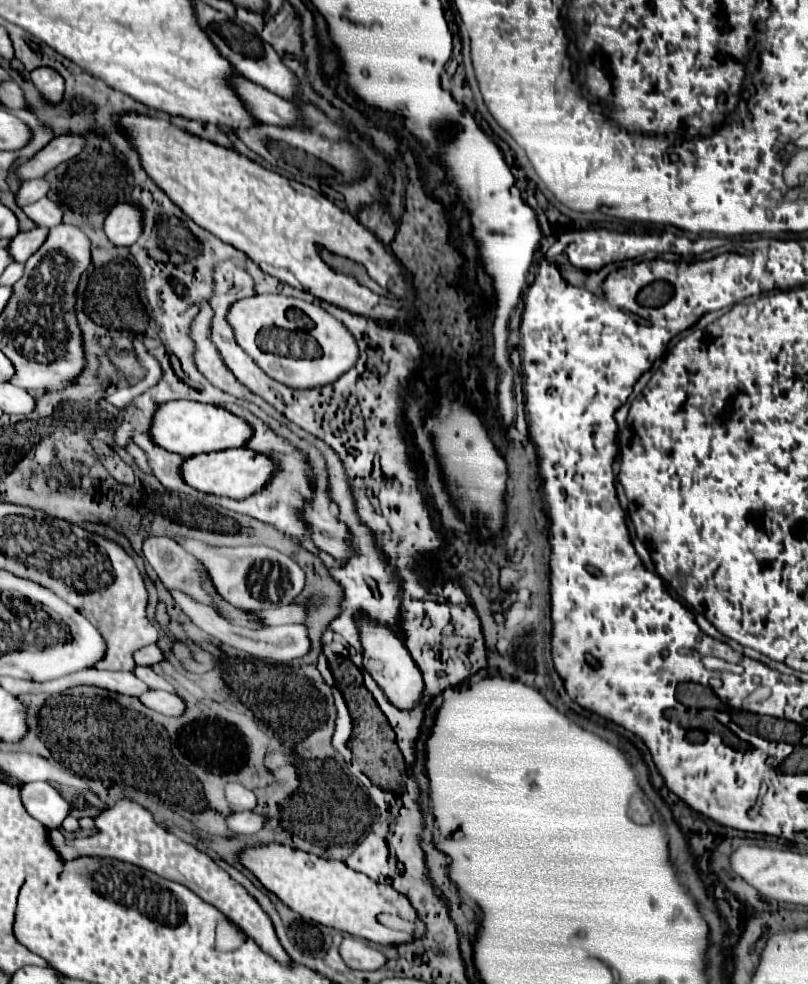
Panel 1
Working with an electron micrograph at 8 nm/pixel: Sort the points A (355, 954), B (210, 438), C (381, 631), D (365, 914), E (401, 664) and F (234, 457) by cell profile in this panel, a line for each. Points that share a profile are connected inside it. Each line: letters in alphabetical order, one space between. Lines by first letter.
A
B
C E
D
F

